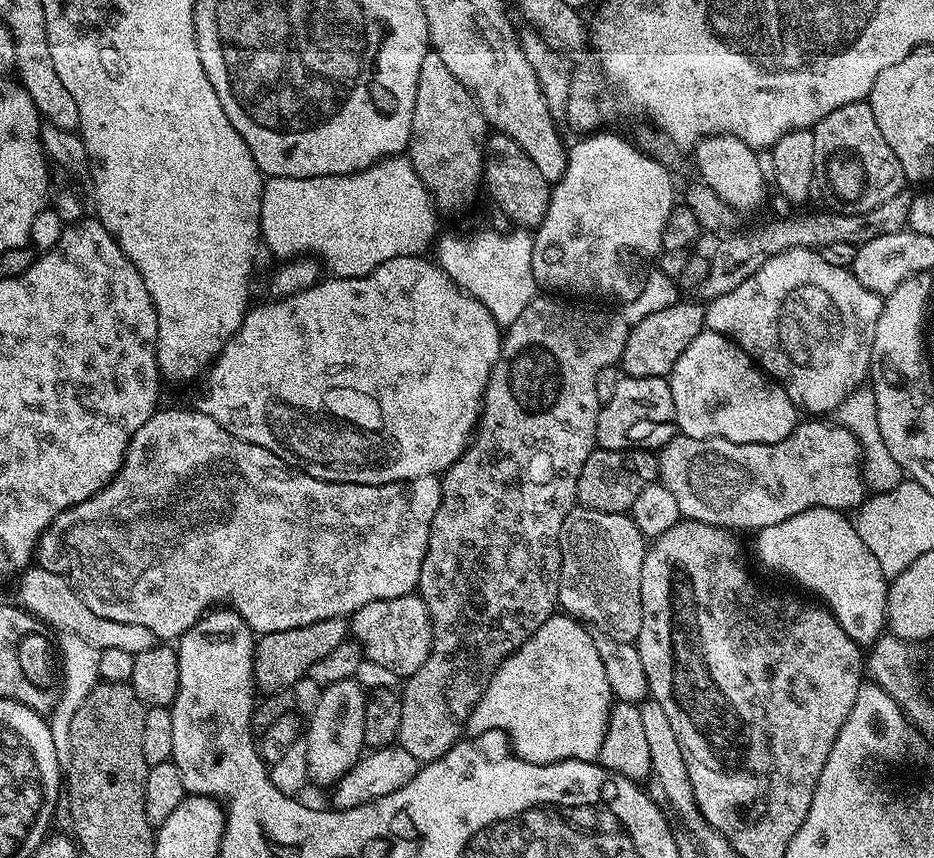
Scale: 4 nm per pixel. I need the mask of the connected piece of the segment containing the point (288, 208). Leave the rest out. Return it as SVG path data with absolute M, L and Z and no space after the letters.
M407 155L390 156L379 160L366 170L349 176L315 176L286 178L269 176L264 182L260 235L263 247L279 258L299 258L311 254L322 261L333 277L371 276L382 262L399 256L424 256L437 239L438 209L429 188L418 178Z

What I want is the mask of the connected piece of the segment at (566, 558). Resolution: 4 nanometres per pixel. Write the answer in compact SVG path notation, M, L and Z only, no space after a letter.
M577 506L562 522L560 531L560 594L558 604L567 615L591 626L597 633L619 644L635 642L642 630L642 562L646 537L638 530L631 515L603 512Z

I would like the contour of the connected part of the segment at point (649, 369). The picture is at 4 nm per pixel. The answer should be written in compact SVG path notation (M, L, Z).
M677 302L666 306L666 310L658 310L654 314L646 314L642 322L631 325L626 338L626 346L620 355L619 367L624 376L637 376L638 378L650 378L651 376L667 377L672 371L674 362L682 358L682 350L698 338L698 334L705 331L704 322L705 305L683 304Z

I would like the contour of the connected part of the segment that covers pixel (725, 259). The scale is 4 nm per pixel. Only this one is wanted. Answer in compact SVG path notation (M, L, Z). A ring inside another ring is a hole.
M902 191L863 214L824 210L828 212L818 212L814 216L796 216L793 220L780 220L777 224L768 224L754 232L740 232L737 236L728 236L708 256L708 273L706 282L702 282L698 289L699 299L704 302L717 300L722 294L730 294L730 290L738 290L738 286L742 286L742 282L746 282L746 278L753 276L770 258L786 254L790 250L828 250L824 248L831 244L859 246L872 236L905 231L911 202L912 196L907 191Z

